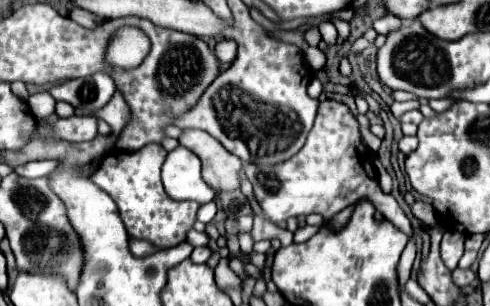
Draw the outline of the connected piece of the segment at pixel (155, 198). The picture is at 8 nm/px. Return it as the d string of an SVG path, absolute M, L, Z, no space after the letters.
M150 143L132 153L124 153L120 149L112 149L110 153L102 159L98 171L90 179L114 199L128 235L132 235L134 239L148 239L160 249L174 247L185 241L188 229L192 229L196 221L200 203L174 201L166 195L160 181L160 167L166 159L166 149L162 145Z

